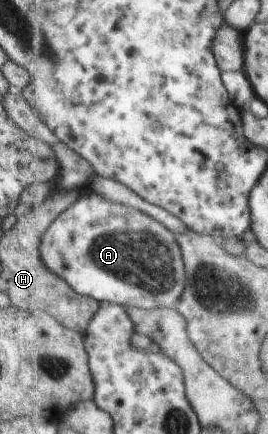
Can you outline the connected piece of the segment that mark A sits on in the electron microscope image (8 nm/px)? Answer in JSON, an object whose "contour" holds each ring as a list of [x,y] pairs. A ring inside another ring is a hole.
{"contour":[[[88,188],[50,225],[42,243],[42,258],[47,267],[62,277],[77,293],[93,296],[98,302],[114,302],[137,309],[177,306],[186,276],[182,251],[176,237],[158,218],[141,210],[109,202]]]}

